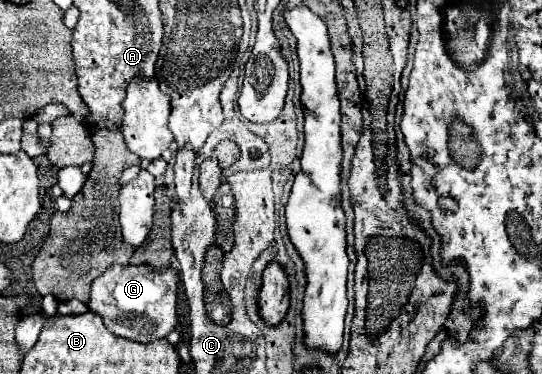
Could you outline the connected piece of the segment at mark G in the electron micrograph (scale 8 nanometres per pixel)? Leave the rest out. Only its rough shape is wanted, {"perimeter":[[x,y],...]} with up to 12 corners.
{"perimeter":[[114,265],[88,309],[138,343],[178,323],[178,273]]}

